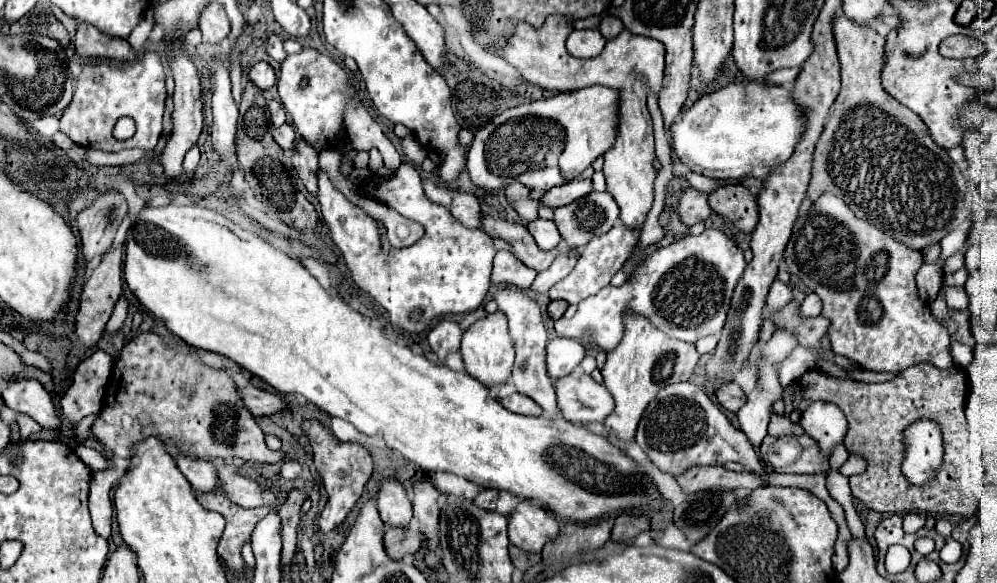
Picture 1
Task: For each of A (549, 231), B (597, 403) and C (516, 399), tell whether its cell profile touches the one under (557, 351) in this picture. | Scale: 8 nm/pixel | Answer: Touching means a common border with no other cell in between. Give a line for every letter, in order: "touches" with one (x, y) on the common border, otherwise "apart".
A: apart
B: touches (563, 376)
C: apart

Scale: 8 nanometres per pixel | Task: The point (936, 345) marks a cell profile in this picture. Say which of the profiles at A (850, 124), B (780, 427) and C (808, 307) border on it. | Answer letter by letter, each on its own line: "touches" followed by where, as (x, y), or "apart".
A: touches (869, 222)
B: apart
C: touches (821, 300)

